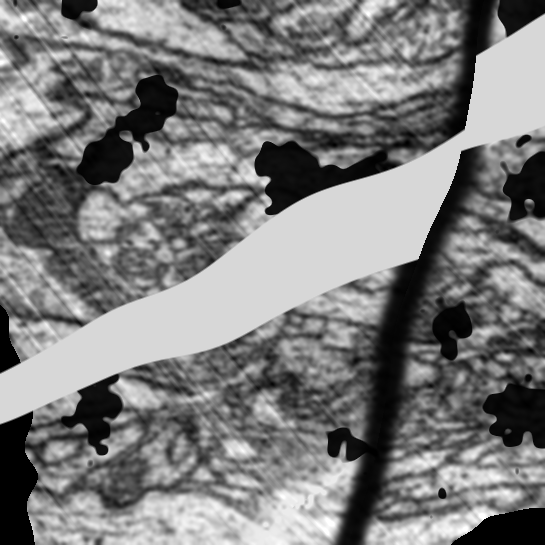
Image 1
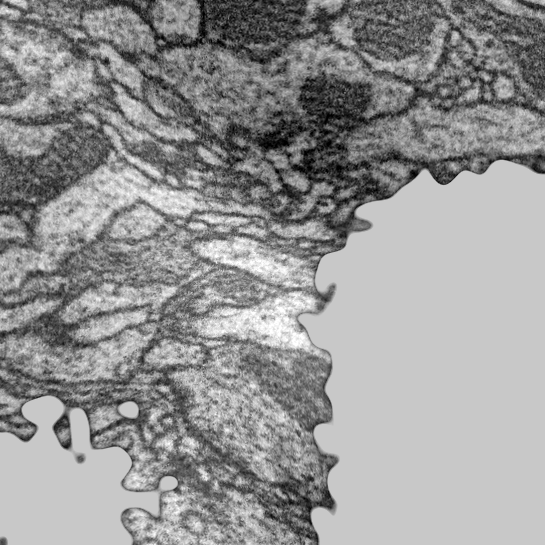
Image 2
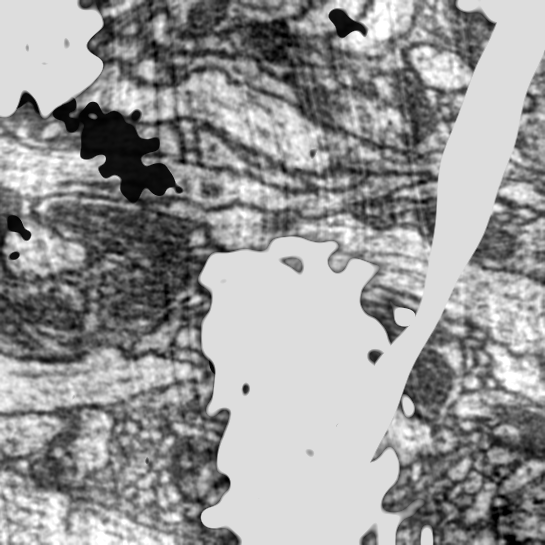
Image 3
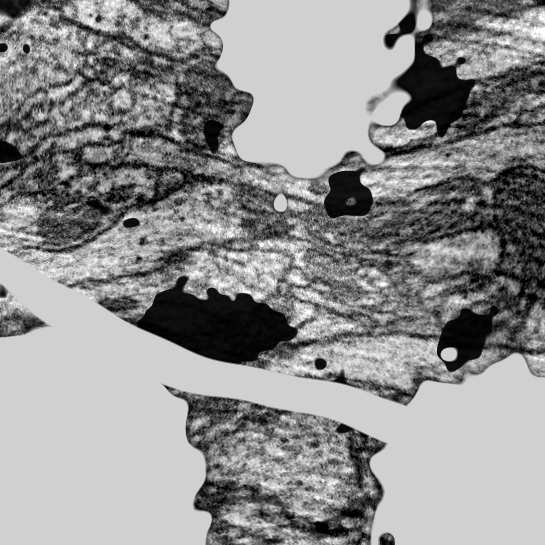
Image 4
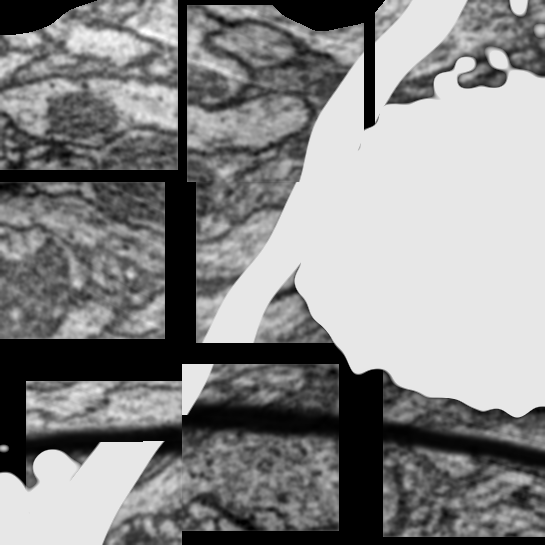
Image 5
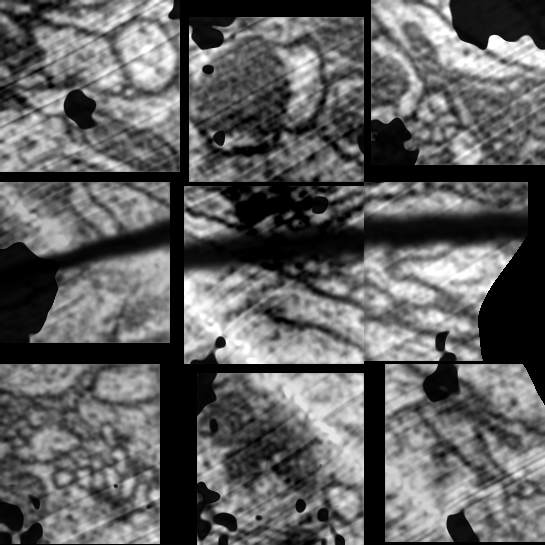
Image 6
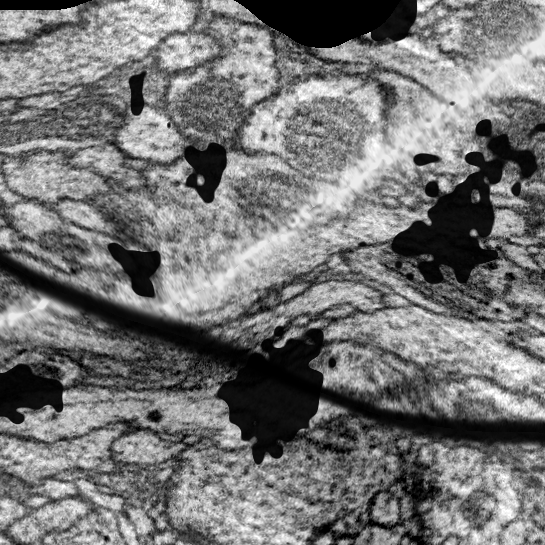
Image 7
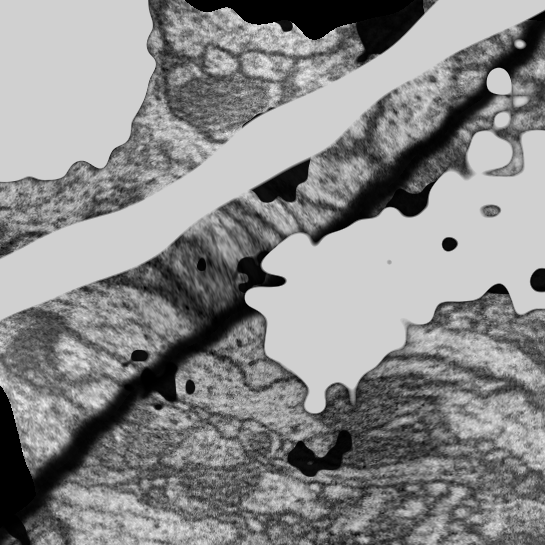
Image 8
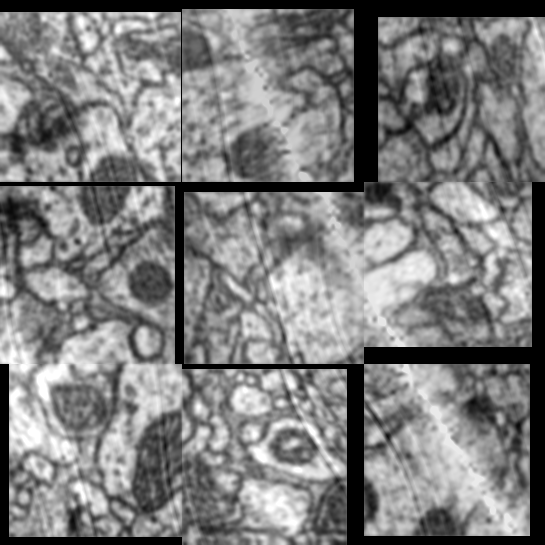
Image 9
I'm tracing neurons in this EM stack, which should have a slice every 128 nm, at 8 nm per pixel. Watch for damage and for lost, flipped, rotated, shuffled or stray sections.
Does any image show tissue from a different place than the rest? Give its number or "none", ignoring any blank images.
9

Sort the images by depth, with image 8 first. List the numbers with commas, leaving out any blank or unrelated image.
8, 1, 3, 4, 5, 7, 2, 6

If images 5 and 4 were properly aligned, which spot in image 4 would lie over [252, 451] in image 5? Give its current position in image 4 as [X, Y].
[247, 441]

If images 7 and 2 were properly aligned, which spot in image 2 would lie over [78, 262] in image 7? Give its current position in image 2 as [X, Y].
[138, 132]

